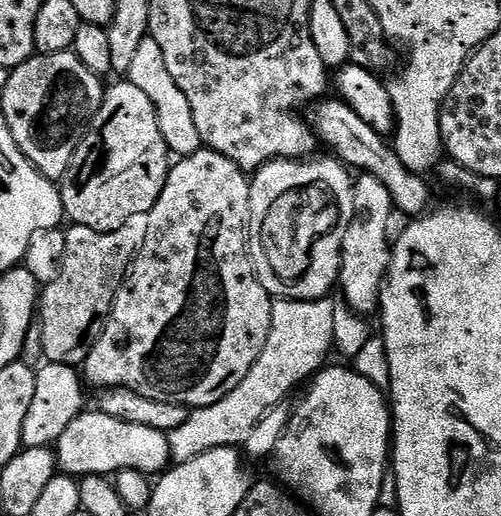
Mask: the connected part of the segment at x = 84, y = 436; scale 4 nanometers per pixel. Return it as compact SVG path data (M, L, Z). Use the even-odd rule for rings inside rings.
M96 409L82 410L63 429L55 444L57 466L70 477L86 475L116 476L118 471L135 469L153 477L170 466L169 439L166 432L147 429L147 425L131 425L127 421L115 421L107 413Z

